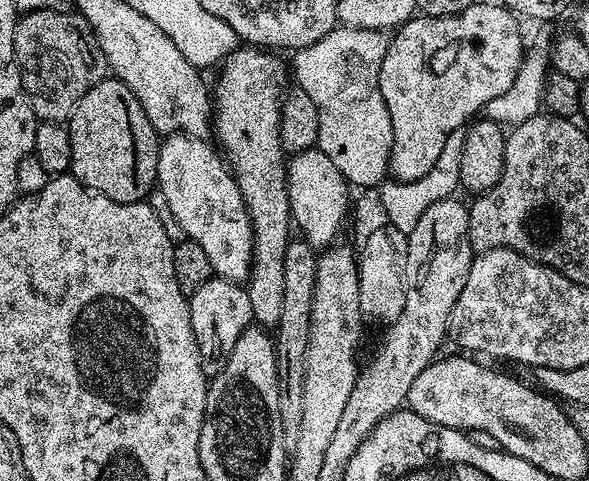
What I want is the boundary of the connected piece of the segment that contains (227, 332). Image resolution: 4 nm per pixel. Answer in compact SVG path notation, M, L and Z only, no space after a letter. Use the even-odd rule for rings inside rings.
M212 276L204 287L189 294L190 318L192 319L192 335L196 335L196 347L200 351L200 367L208 379L214 378L228 363L228 355L232 355L232 347L236 347L236 339L251 328L254 316L252 303L248 299L245 288L237 281L225 281L223 277Z

